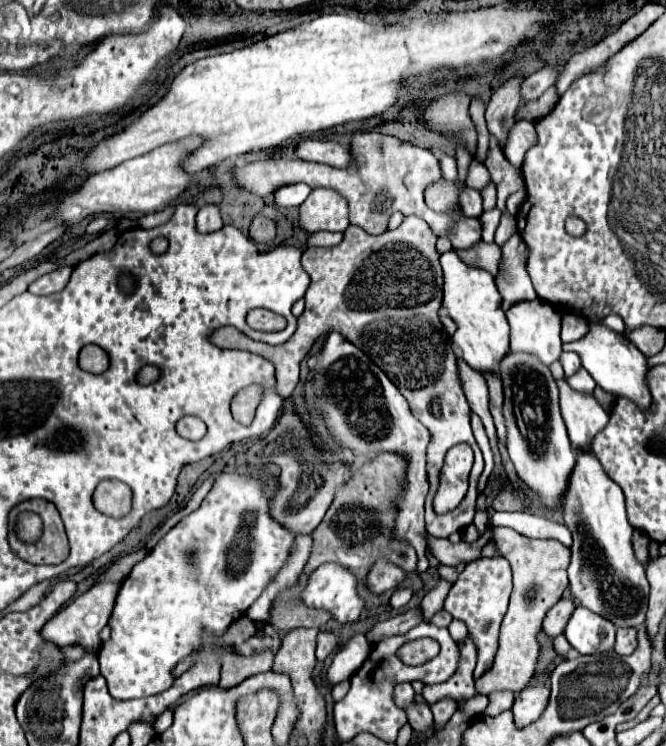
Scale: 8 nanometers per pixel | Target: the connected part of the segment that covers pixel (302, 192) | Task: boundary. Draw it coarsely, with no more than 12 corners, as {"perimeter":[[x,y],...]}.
{"perimeter":[[281,186],[273,192],[279,208],[297,208],[311,188]]}

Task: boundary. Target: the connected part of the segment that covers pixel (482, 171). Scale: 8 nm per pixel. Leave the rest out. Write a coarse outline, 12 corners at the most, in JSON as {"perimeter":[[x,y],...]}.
{"perimeter":[[471,162],[467,186],[481,190],[491,180],[487,168]]}

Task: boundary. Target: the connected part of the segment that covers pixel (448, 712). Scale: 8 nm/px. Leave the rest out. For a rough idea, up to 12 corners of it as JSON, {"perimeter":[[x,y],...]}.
{"perimeter":[[455,700],[431,706],[435,728],[441,728],[457,710]]}

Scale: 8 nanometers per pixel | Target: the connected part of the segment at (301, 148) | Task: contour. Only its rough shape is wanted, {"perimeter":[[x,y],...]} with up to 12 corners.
{"perimeter":[[301,140],[301,160],[345,168],[349,148],[335,140]]}

